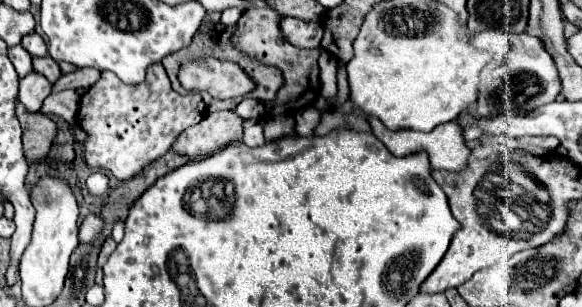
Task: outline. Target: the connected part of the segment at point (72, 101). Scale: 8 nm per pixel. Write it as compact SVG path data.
M65 90L57 94L49 94L47 100L41 106L41 114L53 114L55 110L61 110L61 116L73 124L77 122L77 110L79 110L79 94L75 90Z

